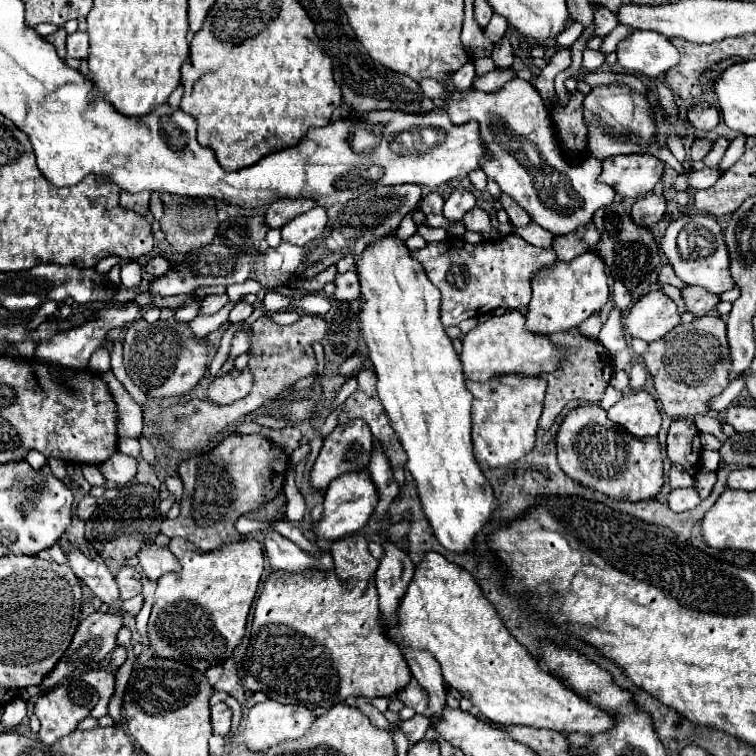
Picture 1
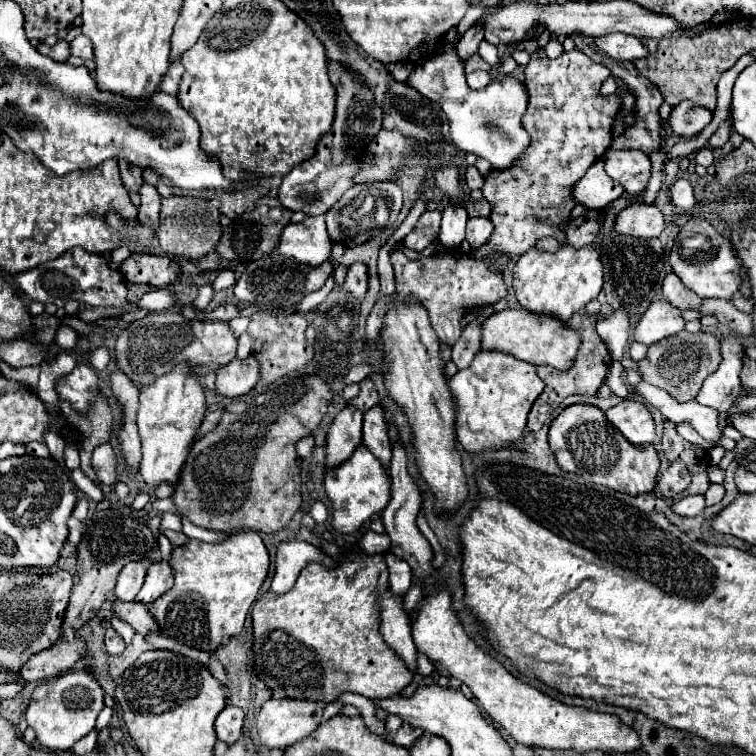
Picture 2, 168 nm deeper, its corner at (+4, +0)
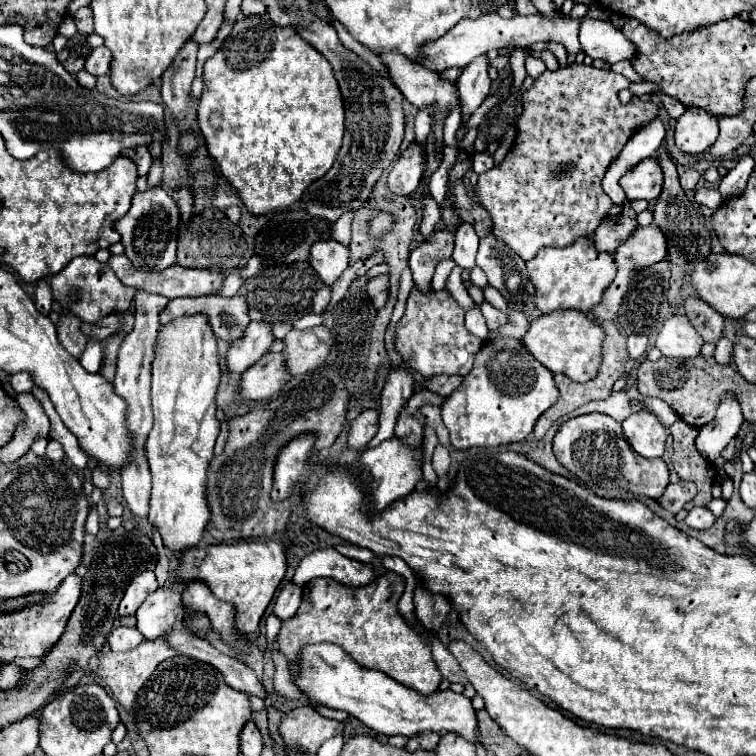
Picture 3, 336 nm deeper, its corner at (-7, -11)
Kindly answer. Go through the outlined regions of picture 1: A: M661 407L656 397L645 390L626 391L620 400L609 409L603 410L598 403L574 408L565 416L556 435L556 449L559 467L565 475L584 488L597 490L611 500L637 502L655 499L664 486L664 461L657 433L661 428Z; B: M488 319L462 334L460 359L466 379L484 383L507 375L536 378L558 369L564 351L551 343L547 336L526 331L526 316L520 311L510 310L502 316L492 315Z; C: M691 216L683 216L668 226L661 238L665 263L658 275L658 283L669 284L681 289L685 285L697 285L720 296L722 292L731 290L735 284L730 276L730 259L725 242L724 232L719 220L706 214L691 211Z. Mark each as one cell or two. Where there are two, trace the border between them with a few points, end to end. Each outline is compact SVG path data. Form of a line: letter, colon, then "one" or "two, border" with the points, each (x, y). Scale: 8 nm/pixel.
A: two, border (606, 411), (606, 415), (612, 421), (635, 436), (656, 437)
B: one
C: two, border (665, 262), (674, 273), (686, 284)

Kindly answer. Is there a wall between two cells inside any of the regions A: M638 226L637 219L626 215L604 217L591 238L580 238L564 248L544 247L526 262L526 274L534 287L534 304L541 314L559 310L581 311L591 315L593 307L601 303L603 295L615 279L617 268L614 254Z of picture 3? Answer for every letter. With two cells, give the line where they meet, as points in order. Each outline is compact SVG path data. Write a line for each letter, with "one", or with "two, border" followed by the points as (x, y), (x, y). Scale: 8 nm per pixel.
A: two, border (591, 238), (593, 246), (598, 251), (609, 252), (613, 255)

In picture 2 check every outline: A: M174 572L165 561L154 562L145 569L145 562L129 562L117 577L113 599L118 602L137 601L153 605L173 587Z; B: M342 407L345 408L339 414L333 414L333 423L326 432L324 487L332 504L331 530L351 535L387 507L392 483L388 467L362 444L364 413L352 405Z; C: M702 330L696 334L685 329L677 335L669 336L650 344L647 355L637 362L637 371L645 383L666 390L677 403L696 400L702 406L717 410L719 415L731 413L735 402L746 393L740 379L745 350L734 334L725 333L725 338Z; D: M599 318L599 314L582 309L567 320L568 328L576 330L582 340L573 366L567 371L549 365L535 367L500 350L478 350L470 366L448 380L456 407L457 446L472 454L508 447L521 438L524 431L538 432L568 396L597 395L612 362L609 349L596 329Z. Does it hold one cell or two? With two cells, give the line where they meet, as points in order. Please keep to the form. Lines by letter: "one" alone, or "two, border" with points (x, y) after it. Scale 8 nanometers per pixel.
A: two, border (146, 570), (142, 586), (134, 596), (134, 600)
B: two, border (361, 444), (341, 463), (326, 469)
C: two, border (720, 338), (721, 361), (718, 367), (700, 385), (695, 399)
D: two, border (536, 367), (536, 374), (542, 381), (543, 388), (530, 406), (526, 417), (526, 430)

